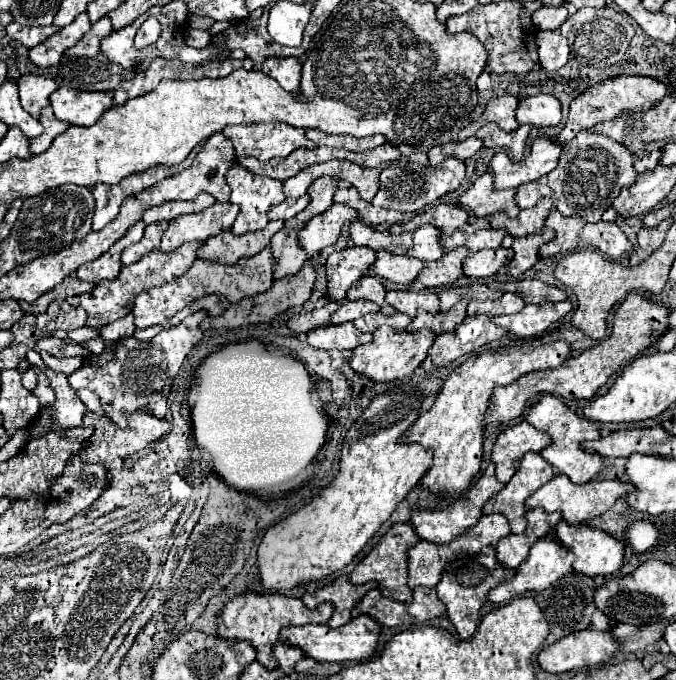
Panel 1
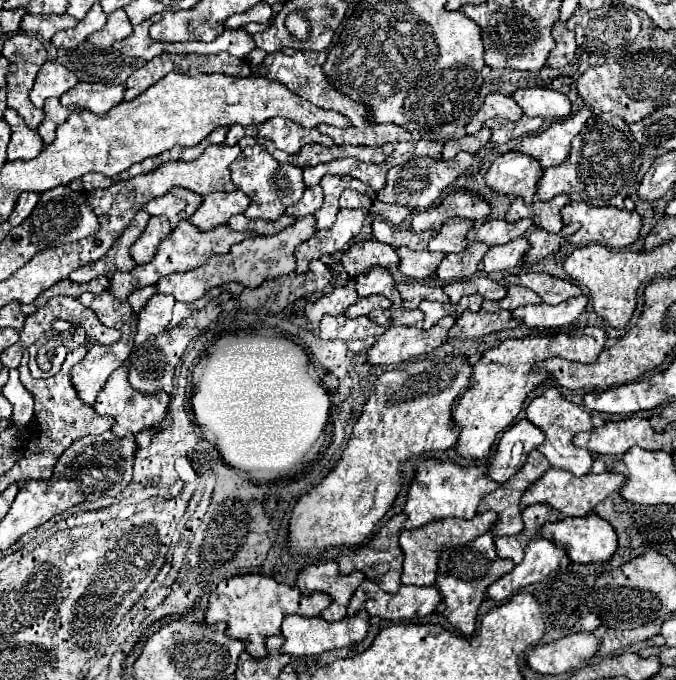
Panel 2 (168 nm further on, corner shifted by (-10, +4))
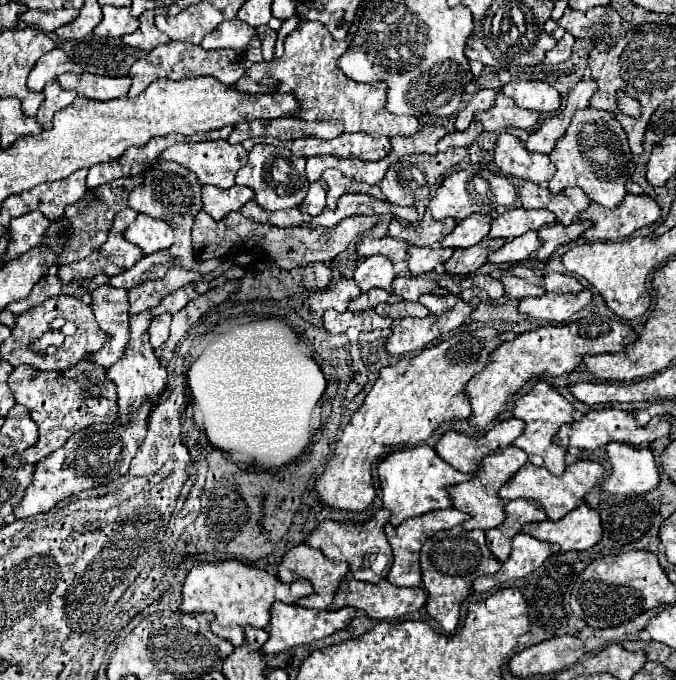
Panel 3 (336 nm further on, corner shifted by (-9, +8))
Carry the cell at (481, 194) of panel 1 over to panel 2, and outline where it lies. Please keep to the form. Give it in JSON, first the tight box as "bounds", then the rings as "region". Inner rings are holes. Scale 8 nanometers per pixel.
{"bounds":[486,151,544,205],"region":[[[508,151],[490,165],[486,183],[498,193],[522,197],[530,205],[542,175],[544,169],[540,169],[540,161],[520,151]]]}

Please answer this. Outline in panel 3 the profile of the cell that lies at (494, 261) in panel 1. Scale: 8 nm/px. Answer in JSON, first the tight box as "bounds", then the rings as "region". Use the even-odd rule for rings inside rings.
{"bounds":[487,231,539,263],"region":[[[535,231],[531,233],[525,233],[525,235],[519,235],[515,237],[513,241],[507,241],[501,249],[497,249],[495,253],[489,253],[487,261],[489,263],[519,263],[519,261],[525,261],[529,259],[529,255],[539,247],[539,237]]]}

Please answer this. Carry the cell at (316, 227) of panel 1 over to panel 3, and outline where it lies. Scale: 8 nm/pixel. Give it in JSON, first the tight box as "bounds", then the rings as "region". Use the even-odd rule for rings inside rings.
{"bounds":[191,211,377,269],"region":[[[199,211],[193,223],[191,231],[191,241],[193,241],[193,253],[197,259],[207,261],[207,259],[217,259],[217,257],[227,257],[239,249],[249,249],[249,247],[261,247],[269,253],[269,257],[281,267],[281,269],[293,269],[307,265],[311,261],[327,261],[343,253],[349,243],[353,243],[361,233],[369,231],[377,223],[377,215],[353,215],[343,221],[339,221],[335,227],[273,227],[273,225],[263,225],[263,223],[253,223],[247,221],[241,213],[233,211],[221,221],[213,221],[207,217],[207,213]]]}

